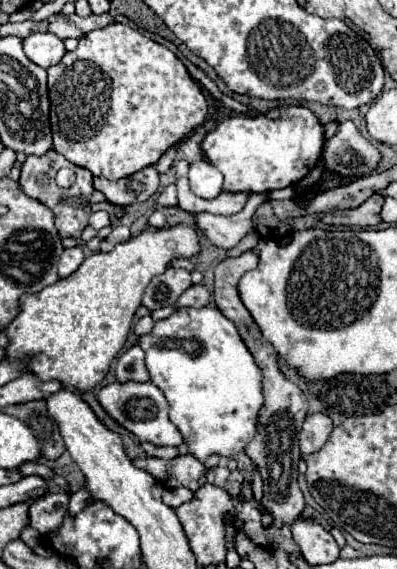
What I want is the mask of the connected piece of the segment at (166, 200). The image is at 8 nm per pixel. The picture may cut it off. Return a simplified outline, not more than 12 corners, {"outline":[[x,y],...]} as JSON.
{"outline":[[175,184],[157,198],[159,206],[177,206]]}

